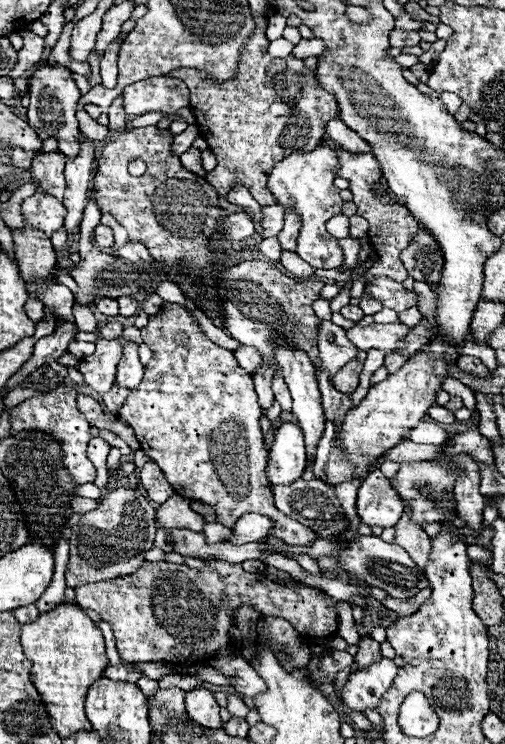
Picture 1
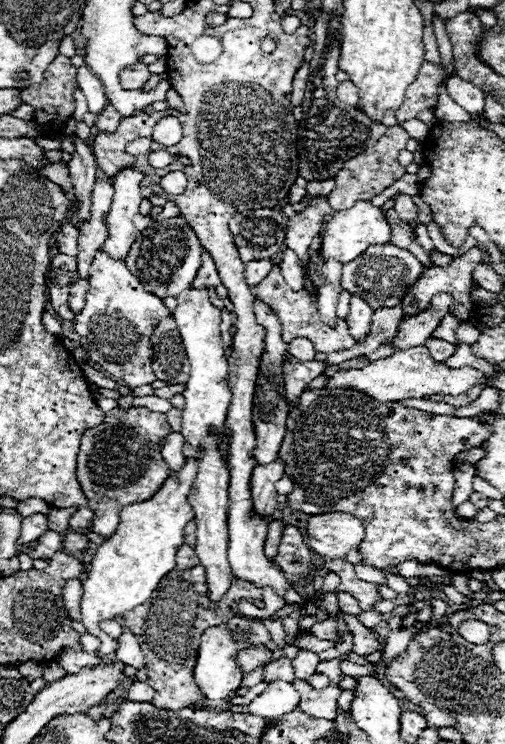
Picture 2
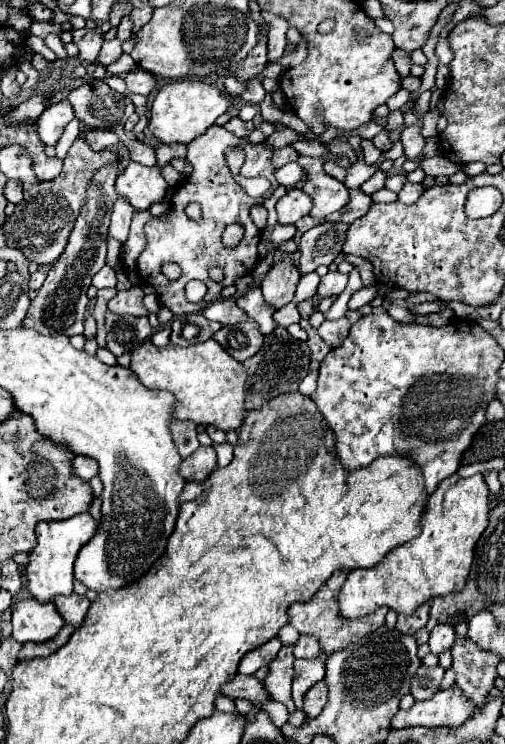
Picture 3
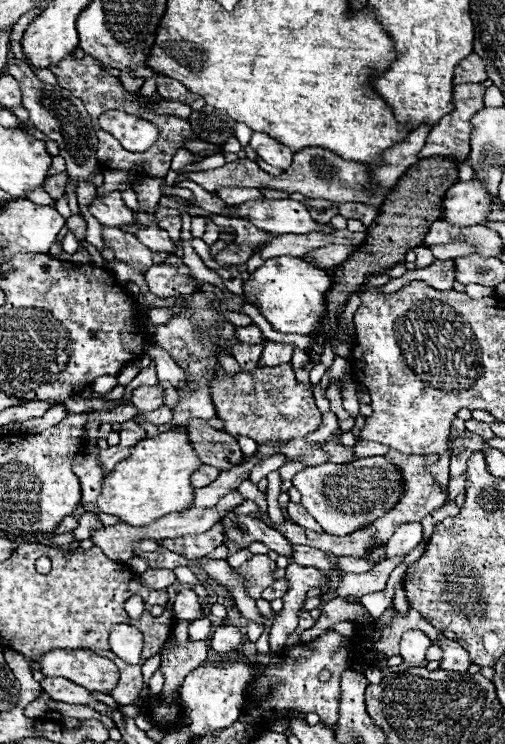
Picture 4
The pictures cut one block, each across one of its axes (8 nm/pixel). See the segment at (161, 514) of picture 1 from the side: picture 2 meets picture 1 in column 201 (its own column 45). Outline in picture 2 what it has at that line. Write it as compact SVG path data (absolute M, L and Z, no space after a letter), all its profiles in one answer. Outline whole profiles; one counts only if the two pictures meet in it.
M32 514L28 518L22 518L22 534L20 534L18 546L22 546L24 542L36 540L46 530L48 530L48 518L44 514Z

